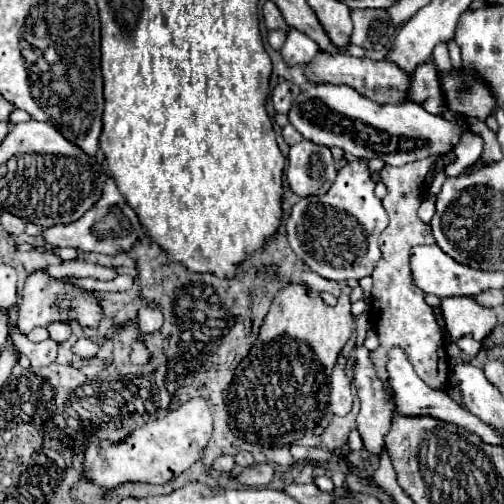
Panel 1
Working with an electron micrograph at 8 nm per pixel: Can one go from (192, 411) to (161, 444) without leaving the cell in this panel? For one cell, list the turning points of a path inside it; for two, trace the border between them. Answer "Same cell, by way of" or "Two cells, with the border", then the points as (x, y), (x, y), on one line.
Same cell, by way of (178, 430)

